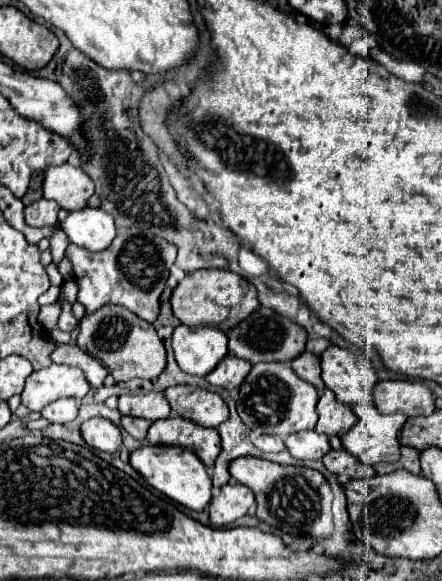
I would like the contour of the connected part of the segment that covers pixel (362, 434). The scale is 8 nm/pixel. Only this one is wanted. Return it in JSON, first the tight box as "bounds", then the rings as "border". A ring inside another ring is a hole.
{"bounds":[341,403,407,465],"border":[[[371,403],[355,405],[353,411],[359,417],[359,421],[341,437],[343,447],[365,465],[375,465],[379,461],[397,461],[399,459],[399,447],[401,447],[397,441],[397,433],[403,427],[403,423],[407,421],[407,415],[403,415],[403,413],[383,415]]]}

